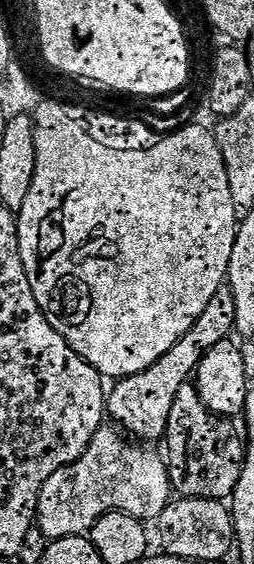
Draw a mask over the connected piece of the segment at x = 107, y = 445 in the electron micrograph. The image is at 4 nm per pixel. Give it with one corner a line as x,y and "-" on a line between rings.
108,430
96,432
92,444
66,473
46,481
40,494
38,527
48,537
87,536
93,525
112,511
121,511
141,521
156,521
173,502
172,479
163,457
151,451
148,448
151,446
129,441
123,434
115,435

